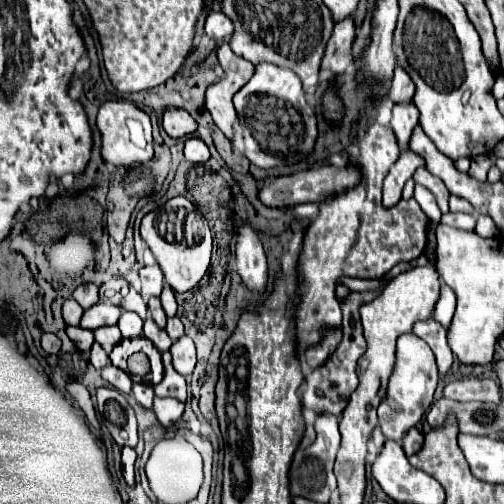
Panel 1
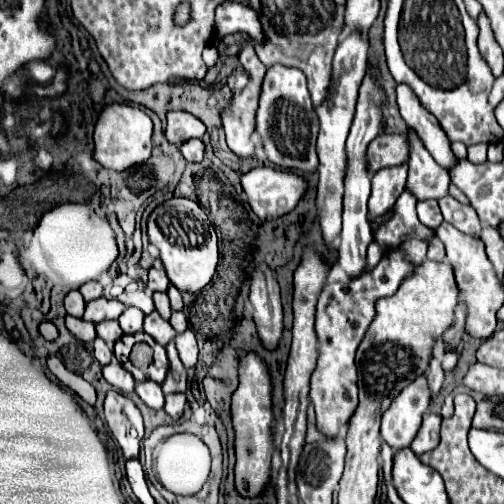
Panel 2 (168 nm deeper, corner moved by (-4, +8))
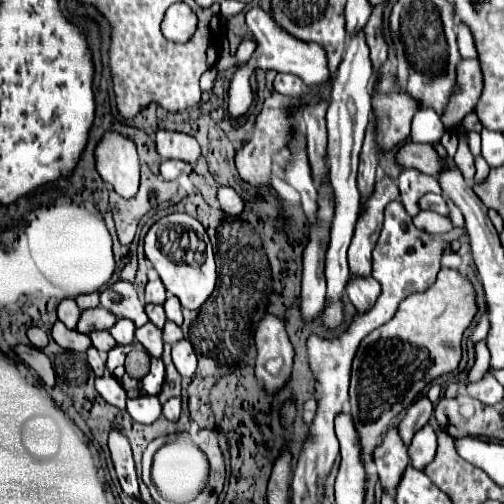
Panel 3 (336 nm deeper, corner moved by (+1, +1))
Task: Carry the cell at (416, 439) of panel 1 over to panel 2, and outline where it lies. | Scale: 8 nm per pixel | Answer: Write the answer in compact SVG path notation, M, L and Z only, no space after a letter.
M426 412L424 414L424 420L422 420L422 426L412 442L412 450L420 456L424 452L430 452L436 448L436 444L440 442L440 422L442 422L442 416L438 414L432 414L432 412Z

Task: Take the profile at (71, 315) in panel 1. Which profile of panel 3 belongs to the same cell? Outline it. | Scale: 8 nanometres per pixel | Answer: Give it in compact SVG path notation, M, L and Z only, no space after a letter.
M63 299L63 301L59 303L59 307L57 307L57 313L59 313L59 321L63 321L69 329L75 329L75 327L77 327L81 309L77 307L75 299Z

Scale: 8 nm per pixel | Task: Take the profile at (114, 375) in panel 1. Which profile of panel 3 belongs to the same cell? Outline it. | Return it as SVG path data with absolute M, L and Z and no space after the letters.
M107 373L107 375L103 375L103 377L97 377L95 387L97 387L97 391L101 393L101 397L103 397L107 403L115 405L117 409L125 409L127 393L123 391L121 383L119 383L111 373Z

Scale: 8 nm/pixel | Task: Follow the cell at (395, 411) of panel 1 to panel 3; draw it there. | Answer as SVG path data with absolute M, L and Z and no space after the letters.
M389 427L387 433L383 435L381 445L373 453L373 461L379 469L379 479L381 485L389 491L393 491L409 465L409 451L407 445L399 439L397 427Z

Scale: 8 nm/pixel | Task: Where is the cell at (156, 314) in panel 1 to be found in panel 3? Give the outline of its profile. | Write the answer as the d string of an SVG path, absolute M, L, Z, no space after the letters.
M149 303L149 305L145 307L145 311L147 311L149 321L151 321L155 327L163 329L163 325L165 325L165 311L163 311L163 305L153 305L153 303Z

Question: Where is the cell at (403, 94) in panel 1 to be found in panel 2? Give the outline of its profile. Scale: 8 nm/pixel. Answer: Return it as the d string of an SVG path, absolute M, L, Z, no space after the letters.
M398 84L396 94L398 94L398 106L402 118L418 134L418 138L422 140L430 156L436 160L436 164L442 166L444 170L454 168L458 158L450 150L450 140L440 128L440 124L436 122L436 118L420 106L420 102L416 100L416 96L412 96L412 90L406 84Z

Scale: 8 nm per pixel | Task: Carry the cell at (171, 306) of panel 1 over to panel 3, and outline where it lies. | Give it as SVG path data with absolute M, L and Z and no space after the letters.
M167 295L167 301L163 303L165 307L165 313L167 313L167 319L181 325L183 323L183 315L181 315L181 305L179 305L179 299L175 299L175 295Z

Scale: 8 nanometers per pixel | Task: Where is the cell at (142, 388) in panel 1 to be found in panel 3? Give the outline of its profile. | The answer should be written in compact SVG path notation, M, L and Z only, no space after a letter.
M141 395L135 399L127 399L129 415L143 425L151 425L161 417L161 403L155 395Z

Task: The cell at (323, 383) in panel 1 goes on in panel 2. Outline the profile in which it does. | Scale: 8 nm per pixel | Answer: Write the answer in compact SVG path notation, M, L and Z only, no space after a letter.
M400 248L386 250L372 272L348 282L324 284L316 304L316 336L318 336L318 360L310 380L310 400L316 408L316 428L324 438L340 436L342 428L348 426L358 406L358 374L354 354L362 342L370 322L376 316L376 300L392 296L400 284L416 272L418 264L412 264Z

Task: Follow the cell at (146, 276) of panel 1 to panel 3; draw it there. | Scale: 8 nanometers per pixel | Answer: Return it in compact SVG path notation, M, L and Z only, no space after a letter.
M157 275L149 277L149 283L145 287L145 301L147 303L163 303L165 301L165 287Z

